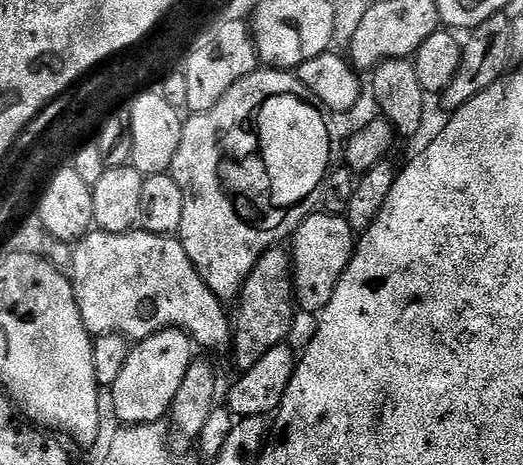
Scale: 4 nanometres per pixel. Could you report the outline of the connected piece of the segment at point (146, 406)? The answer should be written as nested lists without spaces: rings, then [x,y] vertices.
[[[176,328],[161,330],[150,338],[140,339],[130,349],[129,358],[123,364],[123,372],[119,372],[119,380],[111,388],[113,394],[113,410],[117,418],[125,426],[142,426],[148,422],[160,423],[161,418],[173,409],[175,396],[179,396],[179,388],[184,377],[195,361],[193,354],[194,339],[185,330]]]

